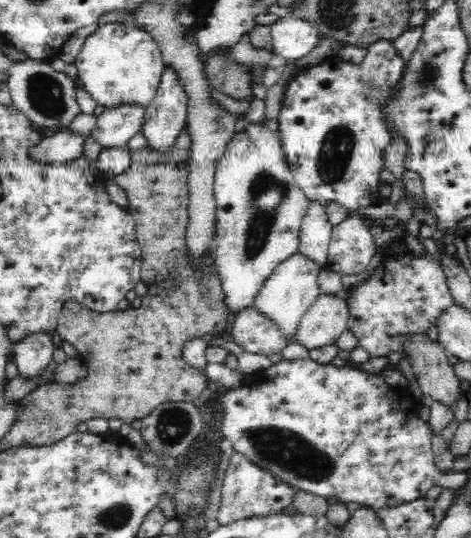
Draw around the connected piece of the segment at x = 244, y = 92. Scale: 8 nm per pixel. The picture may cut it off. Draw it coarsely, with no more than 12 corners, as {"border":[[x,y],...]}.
{"border":[[232,46],[210,51],[206,76],[238,101],[256,99],[252,72],[230,58]]}

